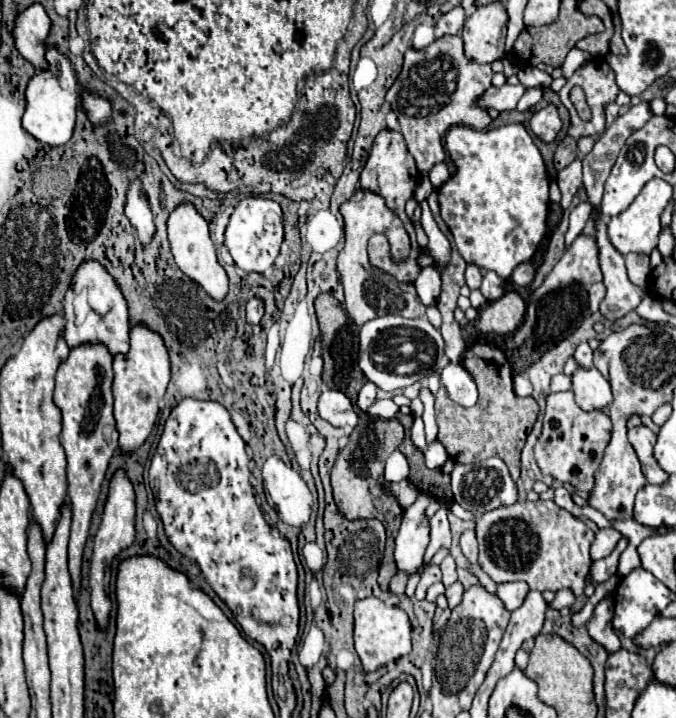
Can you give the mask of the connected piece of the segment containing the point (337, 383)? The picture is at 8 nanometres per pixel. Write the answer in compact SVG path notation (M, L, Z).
M322 293L320 297L316 297L314 307L316 307L318 325L320 325L320 331L322 331L322 359L324 359L322 381L324 381L330 389L338 389L338 391L346 393L348 399L354 403L360 387L366 383L366 381L364 381L364 375L360 373L360 369L358 369L358 365L356 365L358 329L356 329L356 327L348 327L348 325L350 325L350 319L344 315L342 305L340 305L330 293Z

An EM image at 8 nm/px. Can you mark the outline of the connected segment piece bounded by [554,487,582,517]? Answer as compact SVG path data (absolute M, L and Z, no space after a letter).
M556 487L556 495L554 495L554 503L556 503L558 507L562 507L562 509L570 511L572 515L580 517L580 509L582 509L582 507L578 507L578 505L576 505L576 503L572 501L572 497L570 497L570 491L568 491L566 487Z

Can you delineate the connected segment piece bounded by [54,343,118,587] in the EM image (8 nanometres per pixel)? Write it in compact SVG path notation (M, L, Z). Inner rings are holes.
M82 343L70 349L68 357L60 363L56 373L54 401L62 409L62 433L60 443L66 451L66 475L68 497L72 503L72 531L68 545L68 565L74 587L80 587L82 551L88 537L92 511L98 501L100 485L104 481L112 453L118 447L118 429L114 419L114 395L112 395L112 353L104 343Z

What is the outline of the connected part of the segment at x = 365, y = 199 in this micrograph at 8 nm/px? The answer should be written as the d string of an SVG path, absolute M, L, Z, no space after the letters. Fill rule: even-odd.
M356 191L354 197L350 197L346 203L342 203L340 213L344 217L344 233L346 243L344 249L338 255L338 273L340 283L344 287L344 307L348 311L348 317L362 327L366 321L380 317L380 315L404 315L404 317L422 317L426 307L420 303L416 289L412 283L398 283L388 273L382 273L380 269L372 269L368 265L366 255L366 243L374 233L384 233L391 247L391 257L396 263L404 261L410 251L411 242L402 221L390 211L384 209L384 201L368 191Z

